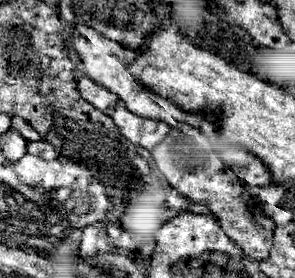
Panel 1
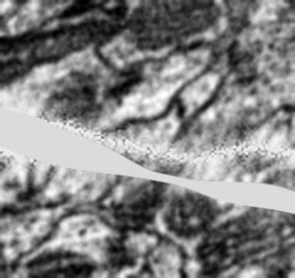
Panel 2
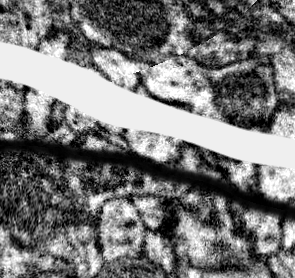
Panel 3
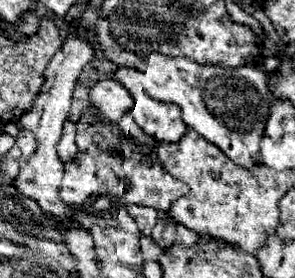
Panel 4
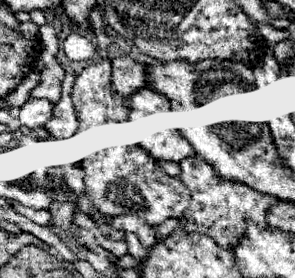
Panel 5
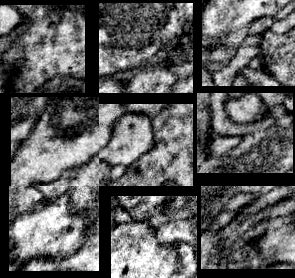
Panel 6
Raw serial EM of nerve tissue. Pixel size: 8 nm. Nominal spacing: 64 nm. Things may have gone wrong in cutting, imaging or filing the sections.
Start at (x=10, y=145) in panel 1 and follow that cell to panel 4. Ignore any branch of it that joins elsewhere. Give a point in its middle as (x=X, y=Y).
(x=27, y=143)

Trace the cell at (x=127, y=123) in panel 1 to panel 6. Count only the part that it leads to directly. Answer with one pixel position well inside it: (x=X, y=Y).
(x=133, y=134)

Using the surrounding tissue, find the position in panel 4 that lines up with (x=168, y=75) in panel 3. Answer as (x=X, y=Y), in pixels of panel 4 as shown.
(x=159, y=74)

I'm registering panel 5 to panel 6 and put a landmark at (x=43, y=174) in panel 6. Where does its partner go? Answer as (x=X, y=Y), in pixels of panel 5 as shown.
(x=265, y=183)

